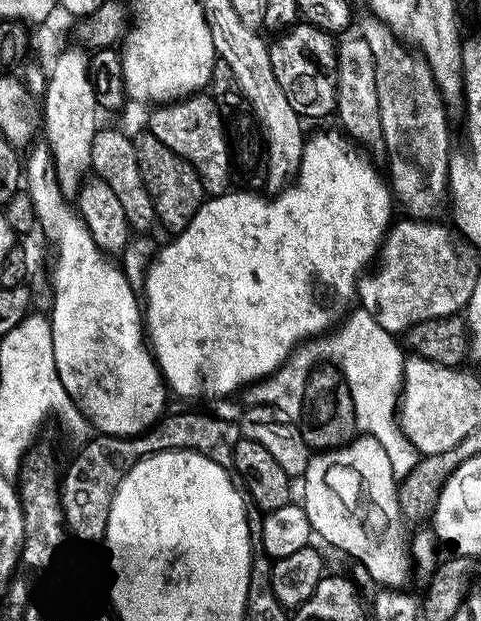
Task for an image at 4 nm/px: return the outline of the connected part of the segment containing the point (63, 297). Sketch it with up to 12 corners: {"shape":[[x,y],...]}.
{"shape":[[47,146],[22,179],[52,263],[54,364],[101,435],[170,392],[142,303],[67,207]]}

